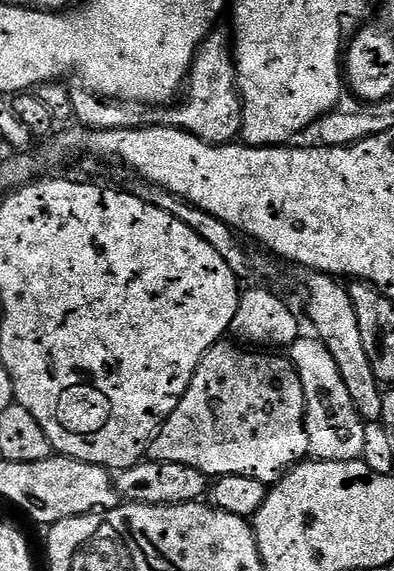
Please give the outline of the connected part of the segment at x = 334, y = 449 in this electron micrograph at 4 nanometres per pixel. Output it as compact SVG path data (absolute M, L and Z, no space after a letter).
M301 335L290 346L290 360L300 377L302 391L304 392L304 426L308 432L308 451L317 461L358 461L364 456L364 427L365 422L361 420L359 411L350 397L346 383L343 382L339 373L338 364L334 356L324 342L312 335Z

